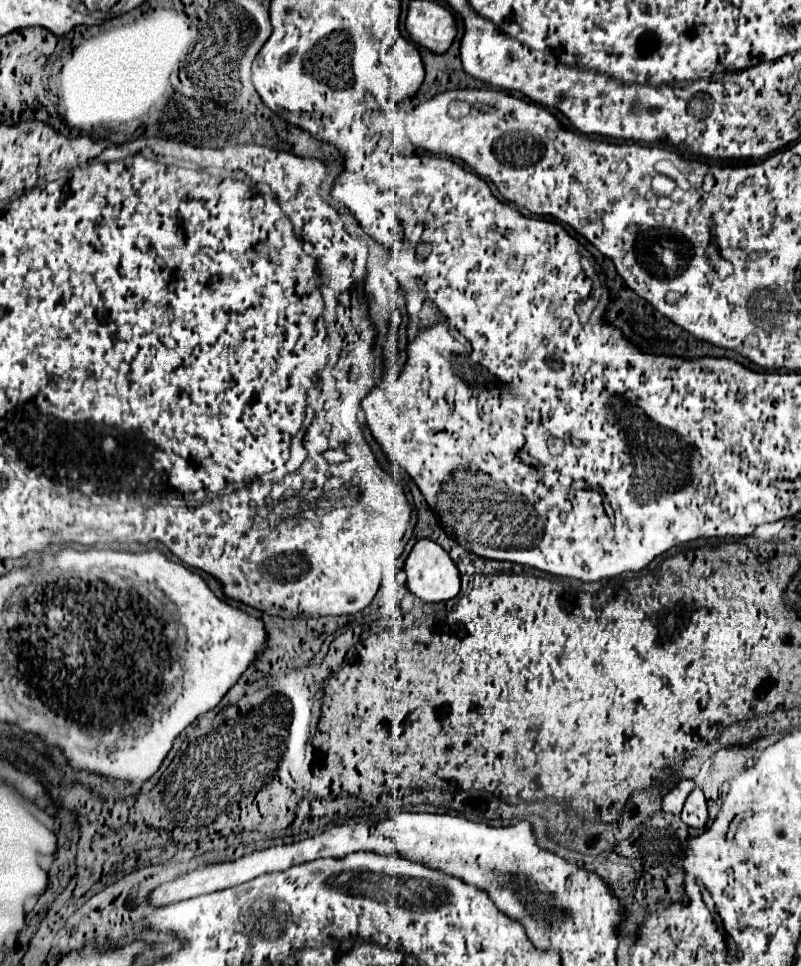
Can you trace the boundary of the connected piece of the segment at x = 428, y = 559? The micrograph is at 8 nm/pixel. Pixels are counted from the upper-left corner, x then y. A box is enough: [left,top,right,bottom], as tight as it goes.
[404,540,460,602]

